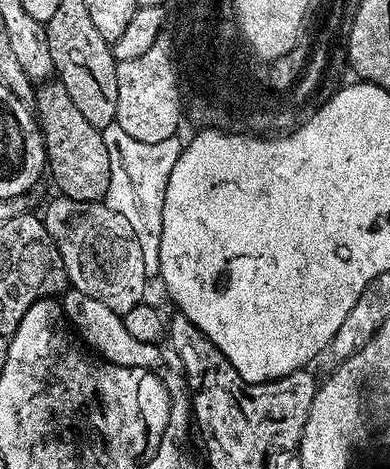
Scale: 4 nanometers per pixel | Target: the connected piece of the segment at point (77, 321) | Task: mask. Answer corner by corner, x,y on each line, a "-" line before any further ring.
69,287
66,288
60,298
59,304
66,322
71,326
72,332
78,338
81,336
82,339
80,338
80,340
100,360
108,361
109,364
118,365
119,367
143,367
152,370
158,368
157,364
161,361
161,353
157,350
159,349
158,346
151,342
136,340
134,336
130,336
130,332
124,327
122,314
111,311
111,307
99,303
99,299
91,299
91,295
83,295
83,291

